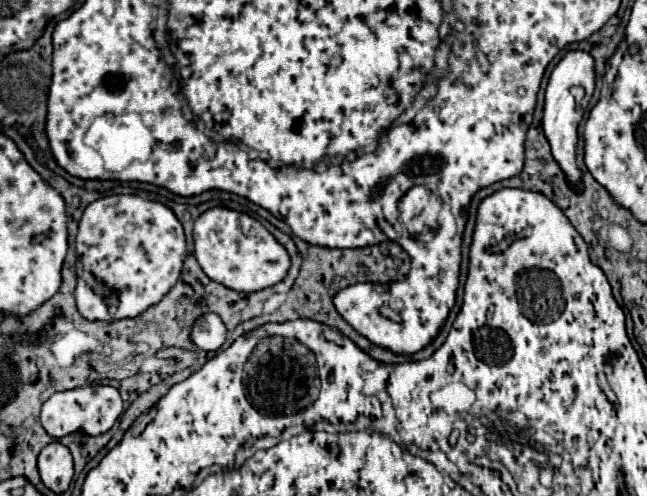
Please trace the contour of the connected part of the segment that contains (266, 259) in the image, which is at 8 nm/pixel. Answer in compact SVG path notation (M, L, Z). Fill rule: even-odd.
M211 208L203 212L195 220L193 240L195 240L193 254L203 272L211 280L237 292L257 292L269 288L281 282L291 268L287 250L273 238L273 234L265 230L263 224L257 222L255 218L235 210Z

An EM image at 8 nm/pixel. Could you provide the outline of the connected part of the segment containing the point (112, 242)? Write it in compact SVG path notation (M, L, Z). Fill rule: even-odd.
M113 194L85 208L79 220L77 256L79 272L75 300L81 316L87 320L135 318L157 304L177 282L185 256L183 226L163 204L133 194ZM95 282L115 292L119 300L115 308L103 302L95 290Z

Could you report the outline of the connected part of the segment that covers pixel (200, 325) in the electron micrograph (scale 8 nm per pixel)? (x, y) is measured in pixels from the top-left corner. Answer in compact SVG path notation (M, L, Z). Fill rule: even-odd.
M203 314L191 328L191 342L205 352L217 352L225 342L227 328L217 314Z

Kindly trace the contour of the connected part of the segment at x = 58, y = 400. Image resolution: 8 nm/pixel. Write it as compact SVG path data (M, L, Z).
M81 386L65 392L55 392L41 408L41 424L53 438L63 438L73 432L85 436L99 436L107 432L123 412L123 400L111 386Z

